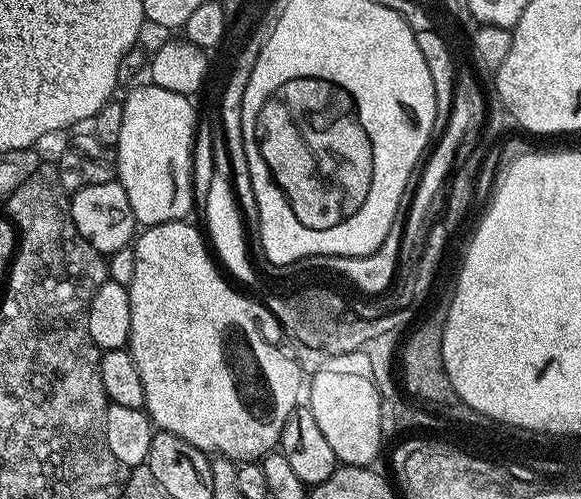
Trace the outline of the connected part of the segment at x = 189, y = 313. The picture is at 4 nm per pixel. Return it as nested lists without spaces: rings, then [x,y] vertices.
[[[190,222],[151,224],[143,232],[132,244],[136,274],[128,285],[132,306],[128,350],[140,370],[140,382],[144,382],[146,415],[155,429],[176,434],[204,453],[227,456],[235,462],[250,462],[275,451],[284,422],[299,407],[298,395],[304,392],[304,376],[302,380],[293,354],[282,345],[284,333],[277,318],[263,301],[261,304],[237,292],[216,263],[207,237]]]

